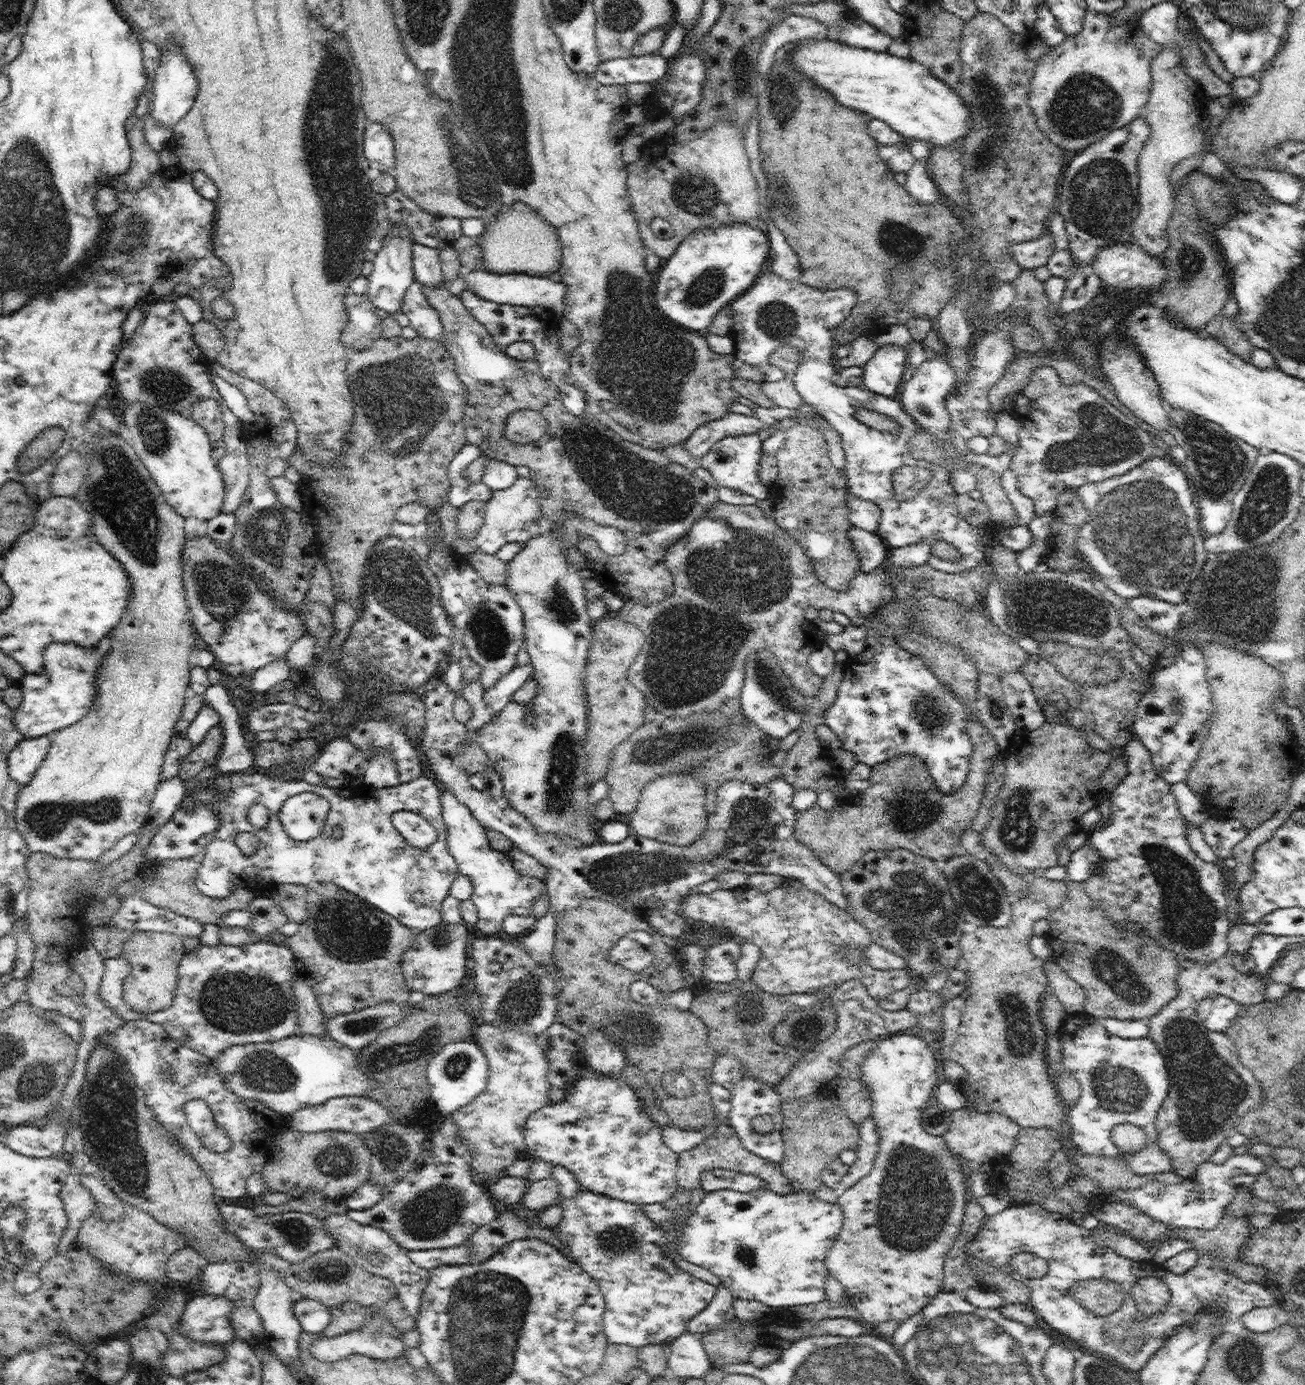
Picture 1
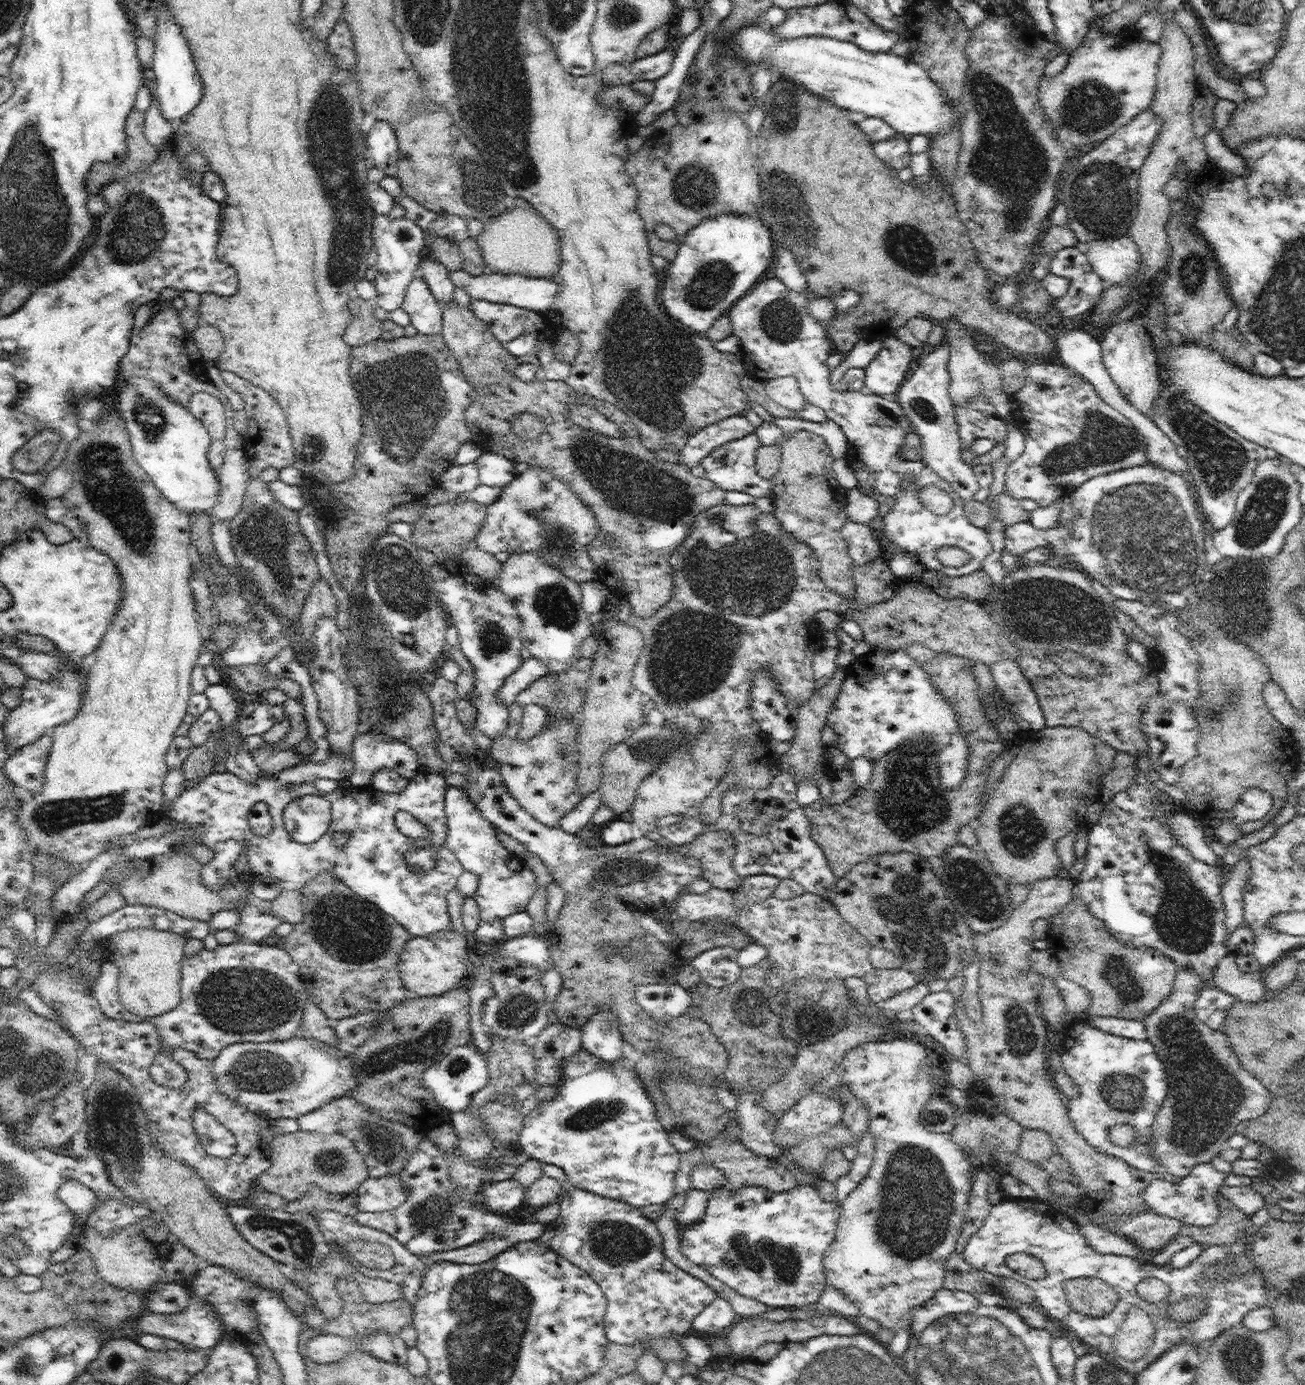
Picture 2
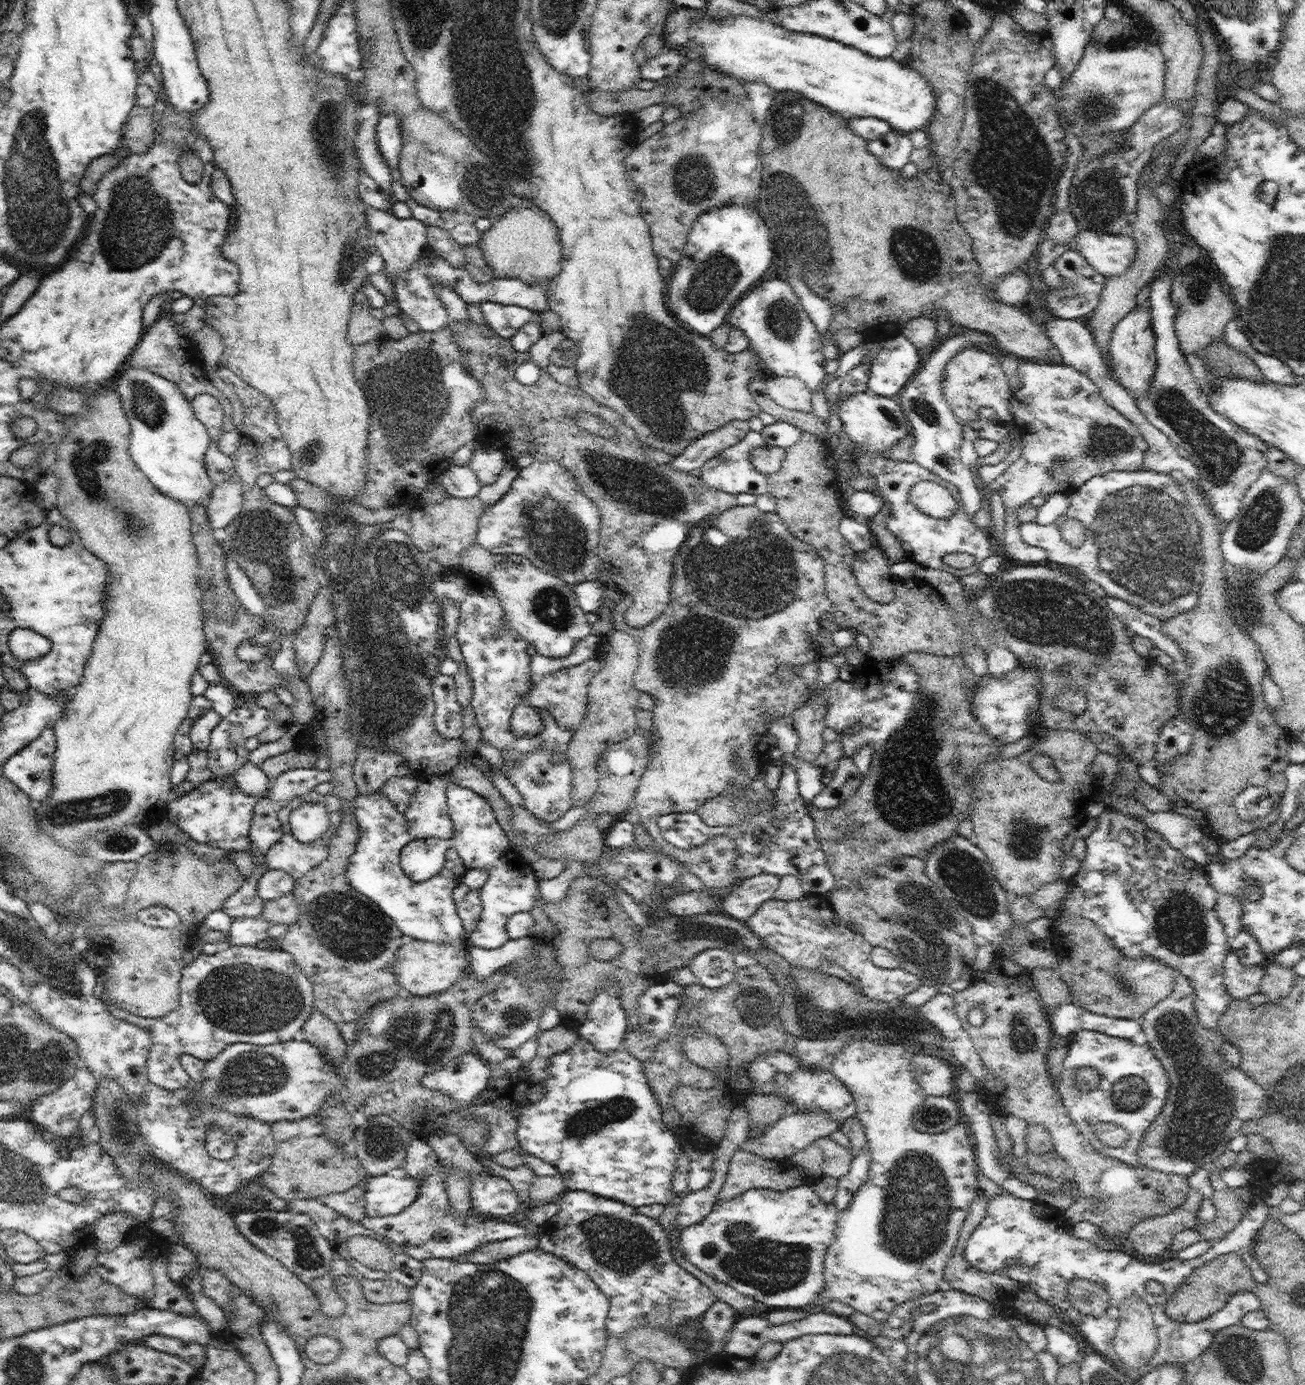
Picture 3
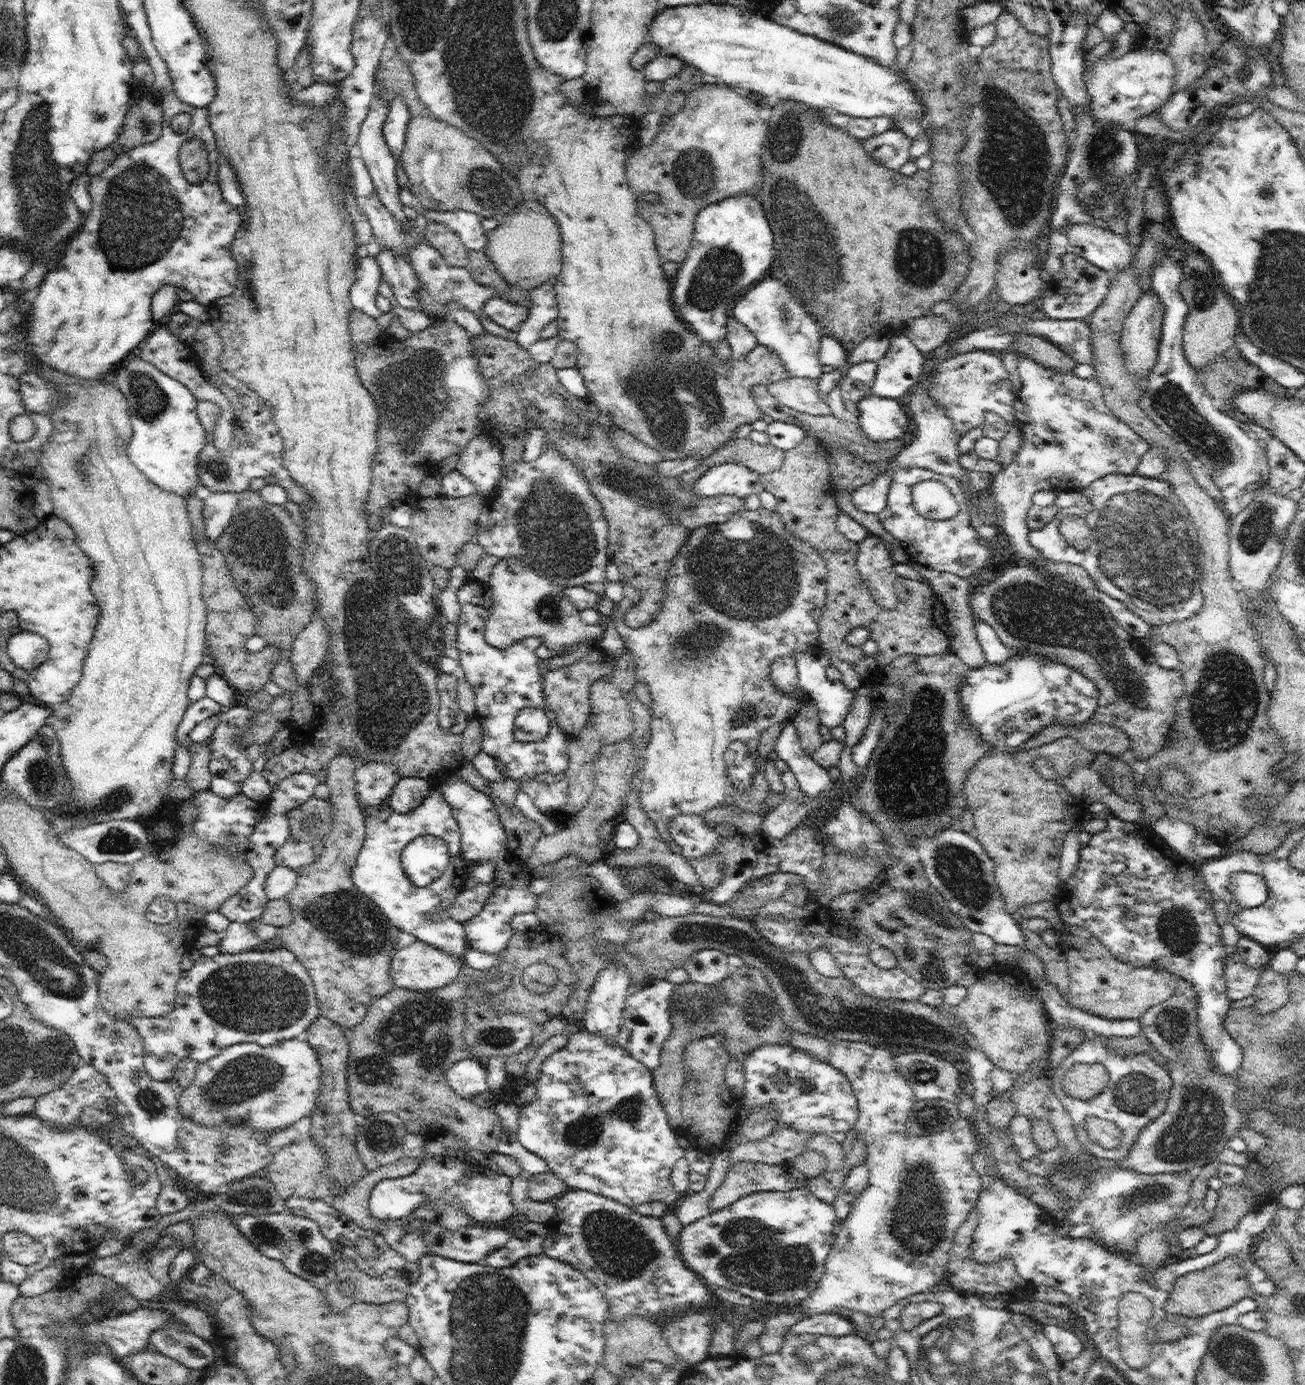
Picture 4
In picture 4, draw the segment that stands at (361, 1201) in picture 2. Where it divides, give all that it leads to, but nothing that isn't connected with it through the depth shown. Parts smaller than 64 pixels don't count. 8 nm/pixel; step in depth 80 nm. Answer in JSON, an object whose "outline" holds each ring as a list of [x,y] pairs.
{"outline":[[[441,1155],[428,1157],[414,1174],[400,1178],[385,1178],[376,1184],[372,1189],[369,1198],[369,1207],[374,1218],[384,1220],[398,1220],[412,1214],[414,1210],[422,1206],[425,1202],[435,1204],[437,1208],[444,1210],[451,1204],[457,1204],[469,1218],[476,1222],[491,1222],[498,1224],[512,1217],[515,1211],[511,1191],[511,1178],[504,1173],[498,1174],[489,1168],[483,1167],[472,1158],[456,1158],[452,1155]]]}

